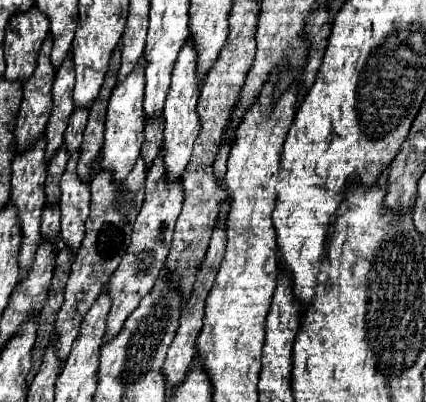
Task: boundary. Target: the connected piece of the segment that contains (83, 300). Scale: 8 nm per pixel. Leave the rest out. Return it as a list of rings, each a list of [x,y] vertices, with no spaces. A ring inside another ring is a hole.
[[[139,157],[131,173],[127,175],[127,181],[123,181],[123,187],[111,185],[111,175],[107,171],[99,171],[93,181],[89,183],[91,189],[91,213],[85,221],[85,239],[81,243],[81,249],[75,255],[75,261],[71,265],[69,281],[65,287],[65,301],[55,317],[55,349],[57,357],[63,361],[69,357],[71,345],[79,333],[81,321],[85,313],[91,309],[91,305],[97,301],[103,285],[111,277],[111,271],[117,269],[123,251],[129,245],[131,239],[131,225],[135,223],[135,217],[139,215],[143,193],[145,193],[145,175],[147,167],[143,159]]]

